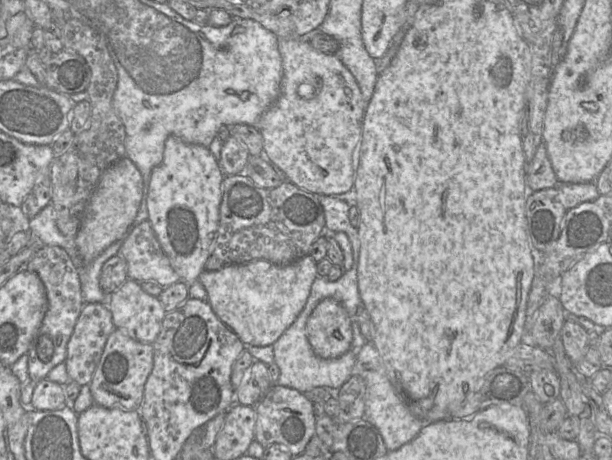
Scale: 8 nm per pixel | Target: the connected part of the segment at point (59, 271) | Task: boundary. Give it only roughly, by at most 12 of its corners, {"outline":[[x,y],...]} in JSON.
{"outline":[[38,247],[46,313],[27,353],[37,383],[65,362],[85,302],[62,247]]}

